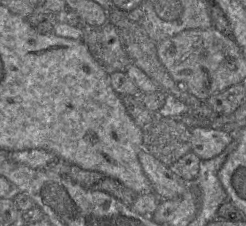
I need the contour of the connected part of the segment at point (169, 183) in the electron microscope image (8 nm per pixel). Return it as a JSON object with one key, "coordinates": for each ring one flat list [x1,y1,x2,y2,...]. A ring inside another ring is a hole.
{"coordinates":[[144,148,138,153,142,169,150,181,152,191,163,200,181,196,188,183,175,174,169,166,164,165]]}

